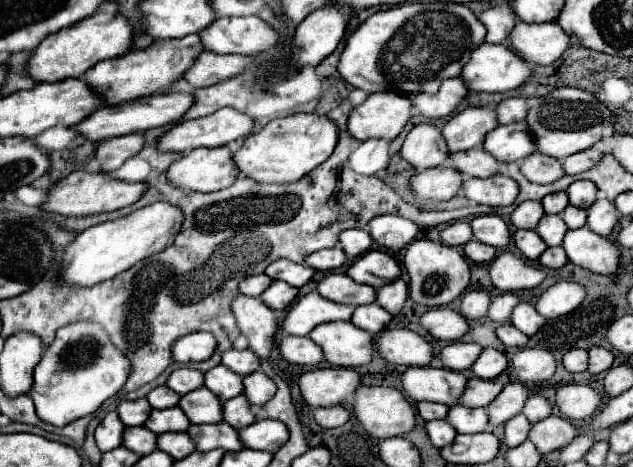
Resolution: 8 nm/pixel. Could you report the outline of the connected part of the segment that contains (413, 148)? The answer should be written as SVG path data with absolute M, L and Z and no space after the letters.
M419 124L407 134L401 146L401 156L417 170L425 170L441 166L447 160L449 150L437 126Z

